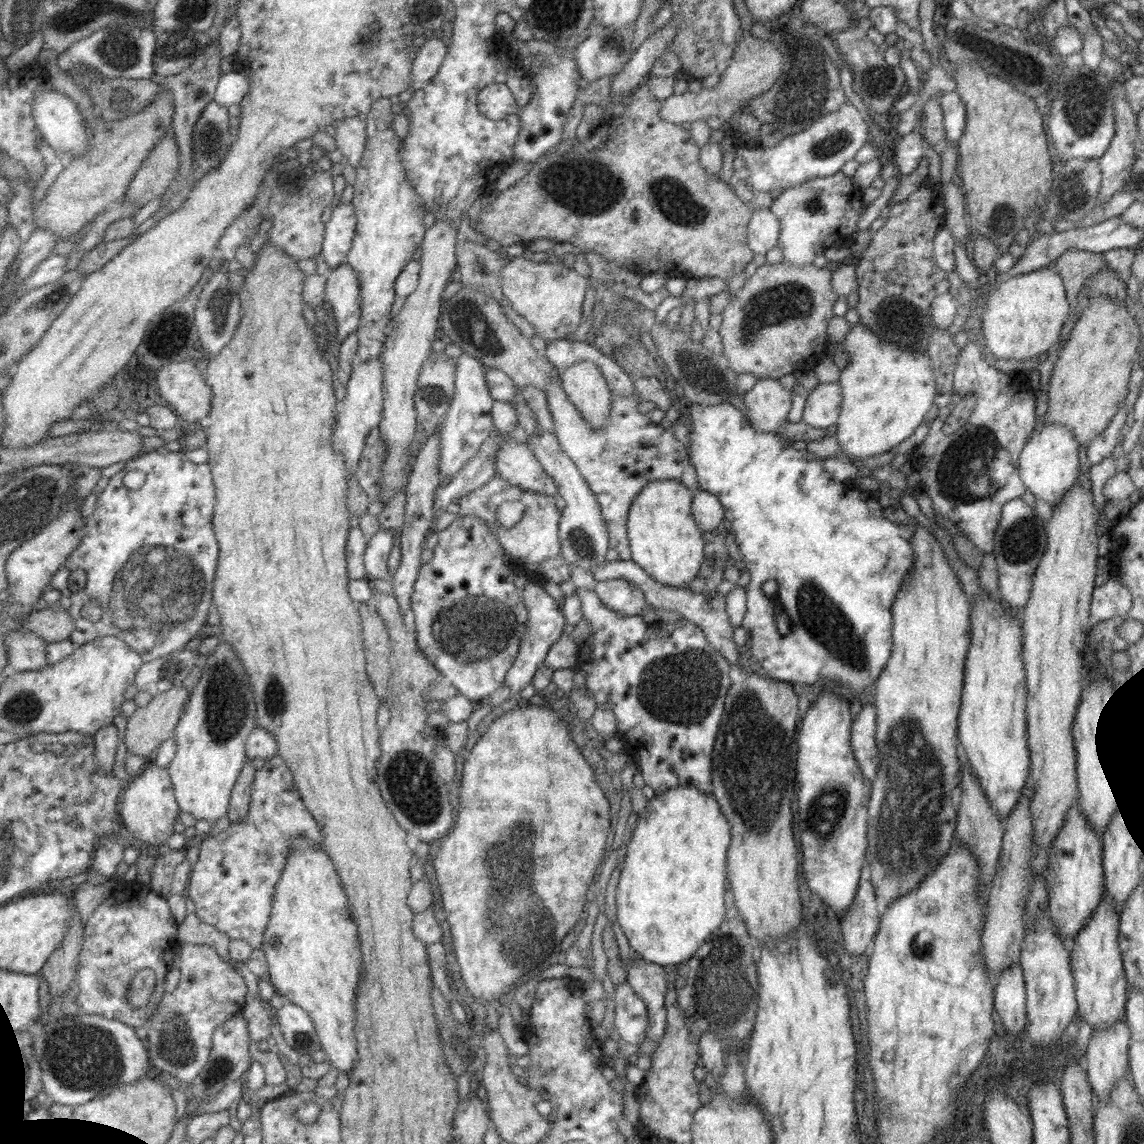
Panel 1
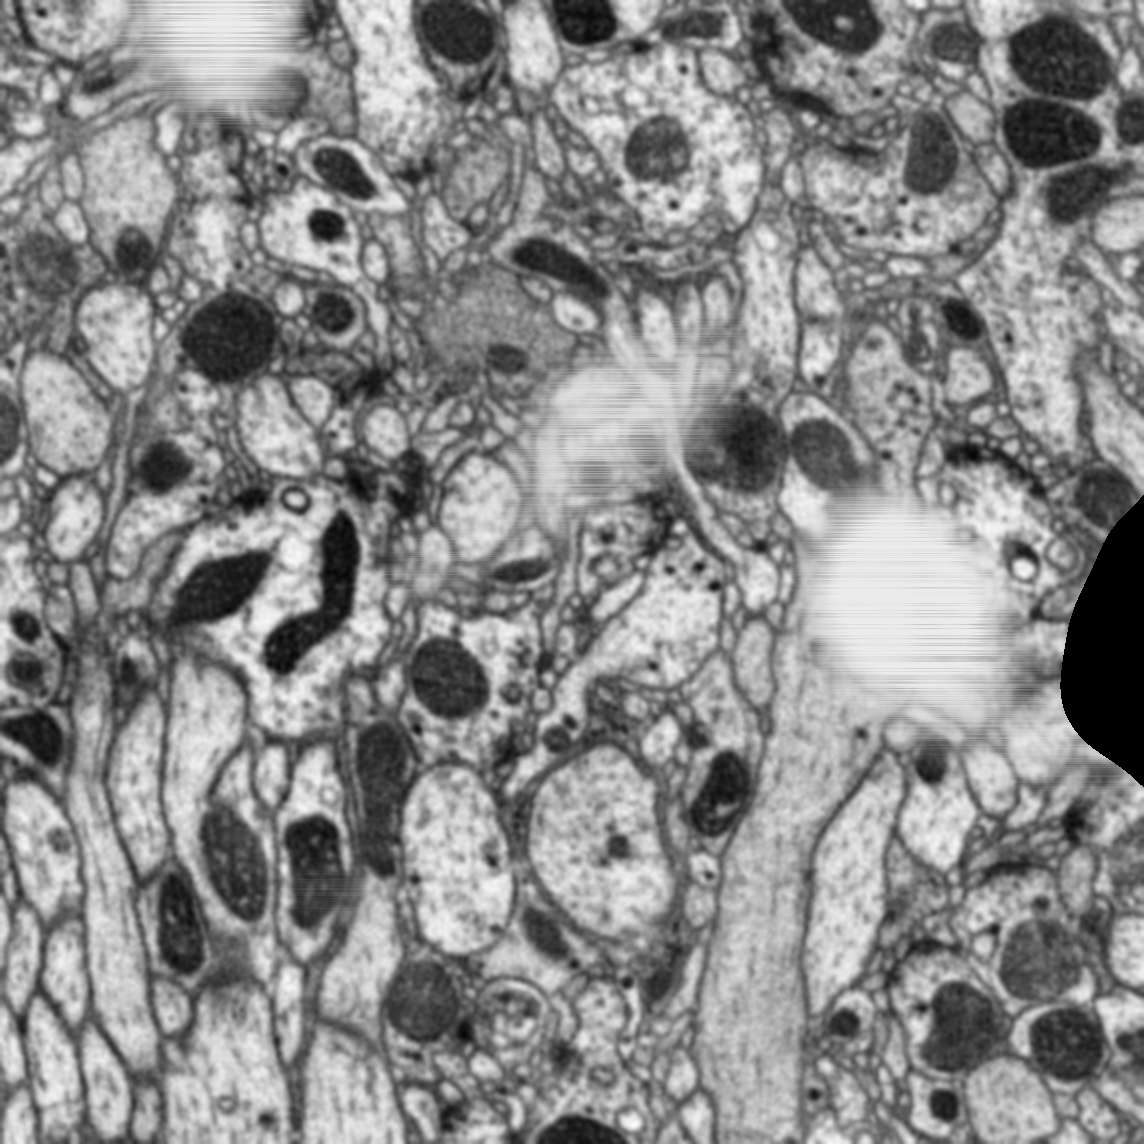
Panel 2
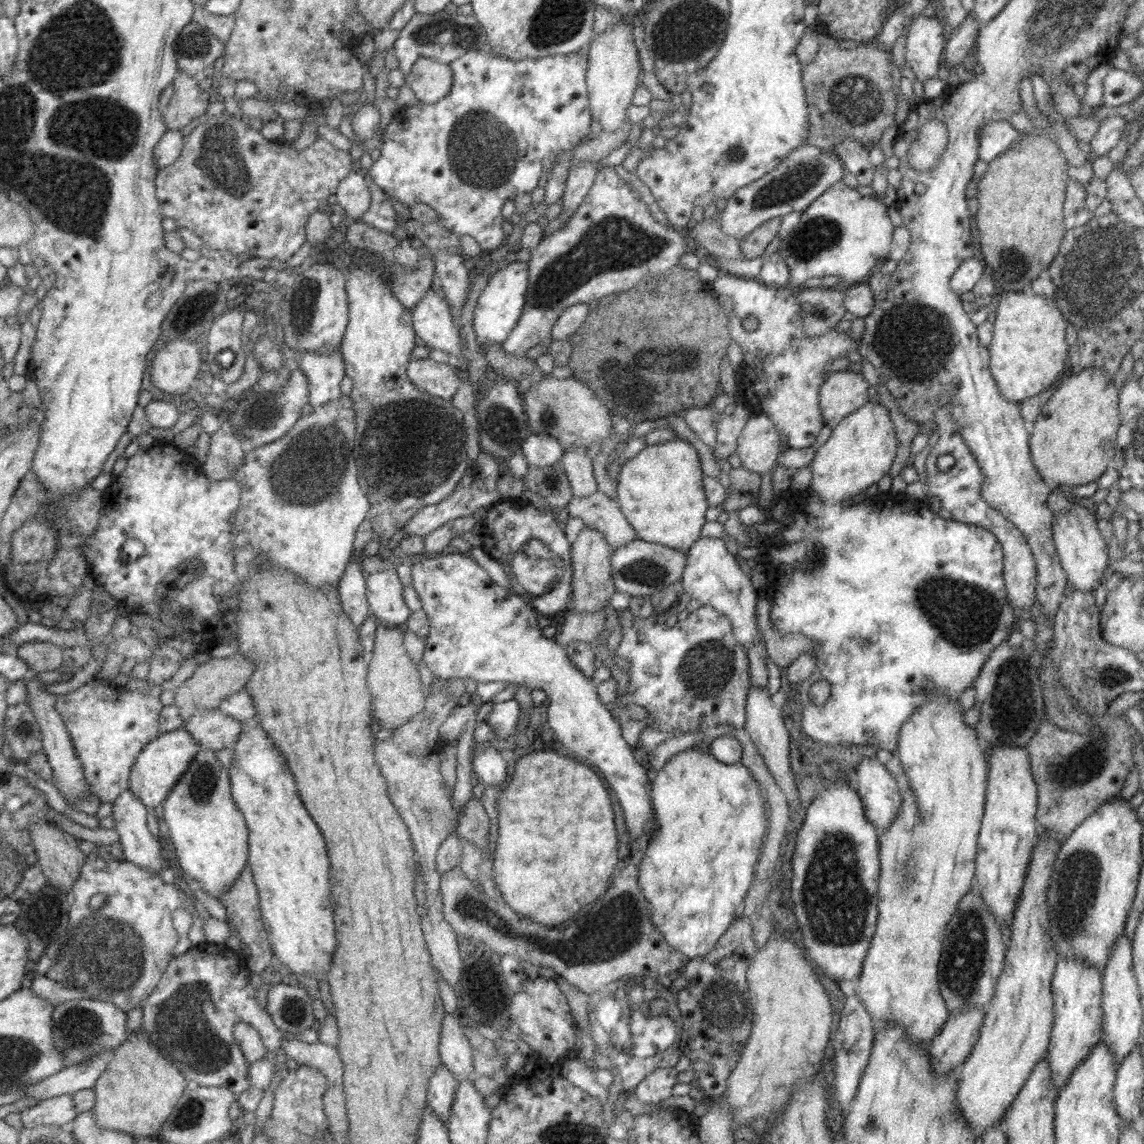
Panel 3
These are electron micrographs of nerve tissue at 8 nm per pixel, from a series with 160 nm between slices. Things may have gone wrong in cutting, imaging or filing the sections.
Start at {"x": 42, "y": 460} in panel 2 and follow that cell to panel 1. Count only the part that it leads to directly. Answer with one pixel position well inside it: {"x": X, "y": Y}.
{"x": 1089, "y": 382}

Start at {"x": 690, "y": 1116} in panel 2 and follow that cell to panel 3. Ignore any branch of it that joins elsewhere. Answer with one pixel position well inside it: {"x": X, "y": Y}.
{"x": 441, "y": 1088}

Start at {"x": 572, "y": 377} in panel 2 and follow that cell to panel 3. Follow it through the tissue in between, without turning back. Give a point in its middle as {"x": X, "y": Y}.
{"x": 562, "y": 407}

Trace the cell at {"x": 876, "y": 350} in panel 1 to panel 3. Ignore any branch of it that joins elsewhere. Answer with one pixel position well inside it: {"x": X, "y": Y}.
{"x": 860, "y": 451}

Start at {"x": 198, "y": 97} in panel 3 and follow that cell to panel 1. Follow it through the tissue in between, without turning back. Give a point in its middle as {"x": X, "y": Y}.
{"x": 153, "y": 178}

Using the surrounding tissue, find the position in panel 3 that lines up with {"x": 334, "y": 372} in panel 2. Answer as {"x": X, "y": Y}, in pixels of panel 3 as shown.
{"x": 809, "y": 372}

